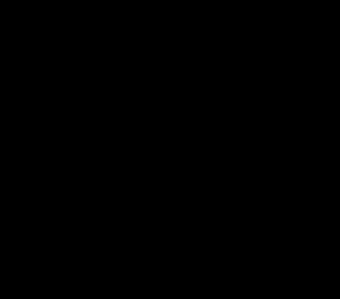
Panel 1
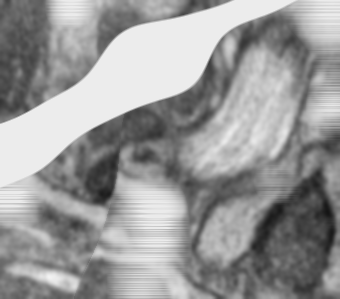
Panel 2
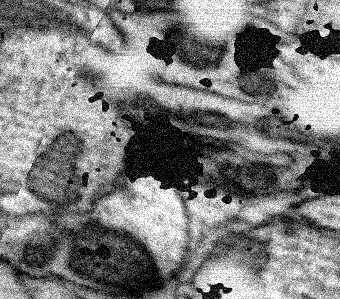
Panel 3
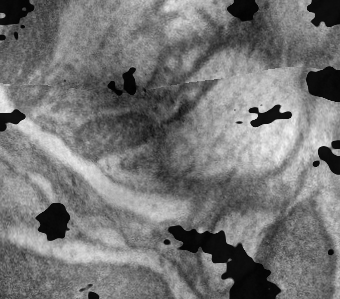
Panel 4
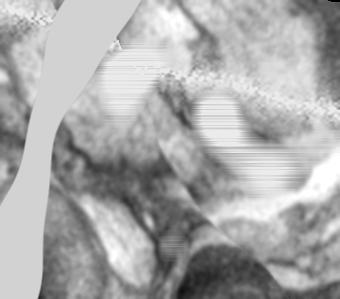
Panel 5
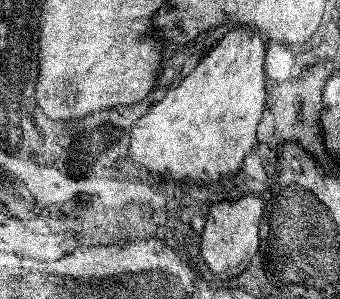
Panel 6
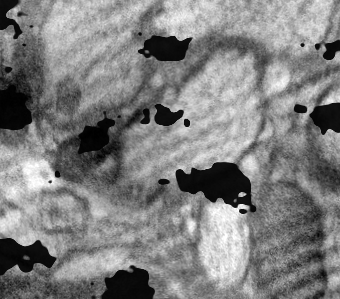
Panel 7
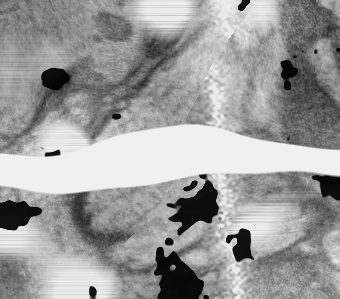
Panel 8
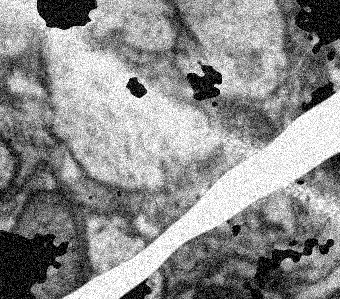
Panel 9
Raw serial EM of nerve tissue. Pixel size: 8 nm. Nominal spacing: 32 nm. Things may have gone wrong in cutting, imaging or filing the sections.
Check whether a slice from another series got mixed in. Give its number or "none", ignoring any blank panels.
3

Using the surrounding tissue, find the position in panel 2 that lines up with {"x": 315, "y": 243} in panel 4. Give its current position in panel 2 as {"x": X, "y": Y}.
{"x": 315, "y": 220}

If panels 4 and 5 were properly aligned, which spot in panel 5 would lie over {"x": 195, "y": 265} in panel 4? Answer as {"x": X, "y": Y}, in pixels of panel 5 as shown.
{"x": 159, "y": 253}

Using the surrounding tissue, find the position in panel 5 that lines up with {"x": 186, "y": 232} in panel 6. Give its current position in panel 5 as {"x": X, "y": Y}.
{"x": 165, "y": 227}

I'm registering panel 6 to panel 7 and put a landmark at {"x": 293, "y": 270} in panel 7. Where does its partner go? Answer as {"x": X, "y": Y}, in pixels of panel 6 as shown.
{"x": 307, "y": 262}

